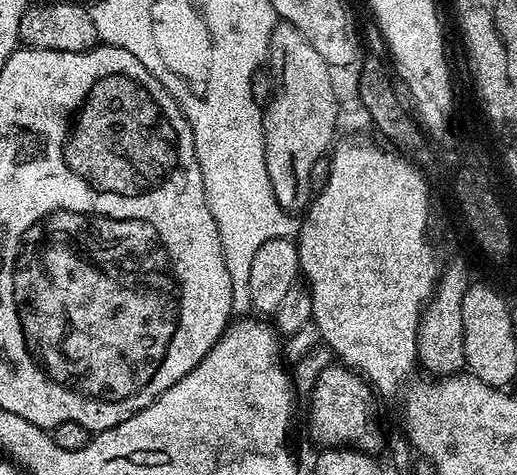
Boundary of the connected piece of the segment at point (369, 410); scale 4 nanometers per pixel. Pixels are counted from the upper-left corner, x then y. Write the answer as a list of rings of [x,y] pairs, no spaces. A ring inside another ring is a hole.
[[[328,365],[317,377],[312,396],[312,435],[321,448],[350,447],[365,453],[376,453],[384,435],[376,431],[376,403],[373,388],[365,376],[343,365]]]

